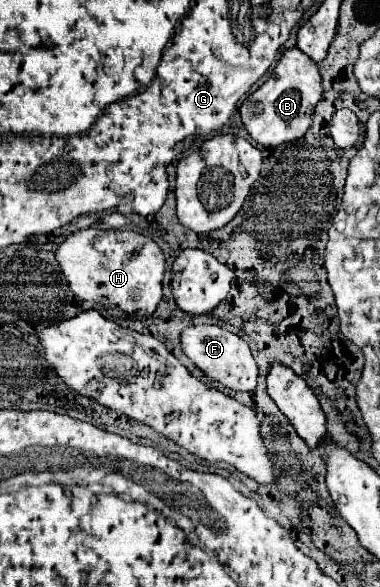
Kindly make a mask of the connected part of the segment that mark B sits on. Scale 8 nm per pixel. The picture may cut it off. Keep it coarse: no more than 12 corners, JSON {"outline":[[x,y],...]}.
{"outline":[[298,47],[240,107],[248,135],[300,139],[322,99],[318,65]]}

